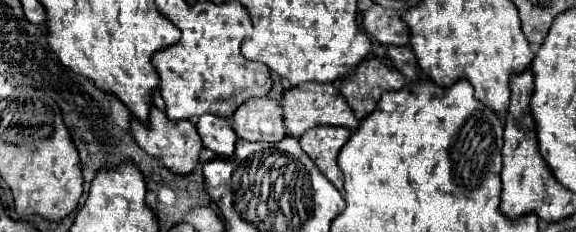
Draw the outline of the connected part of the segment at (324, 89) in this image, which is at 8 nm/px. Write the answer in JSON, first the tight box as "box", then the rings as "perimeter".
{"box":[281,83,359,137],"perimeter":[[[303,83],[297,87],[291,87],[283,93],[281,107],[285,111],[285,127],[291,137],[301,137],[305,131],[319,127],[319,125],[339,125],[355,131],[359,127],[359,121],[351,113],[351,107],[343,93],[333,83]]]}

